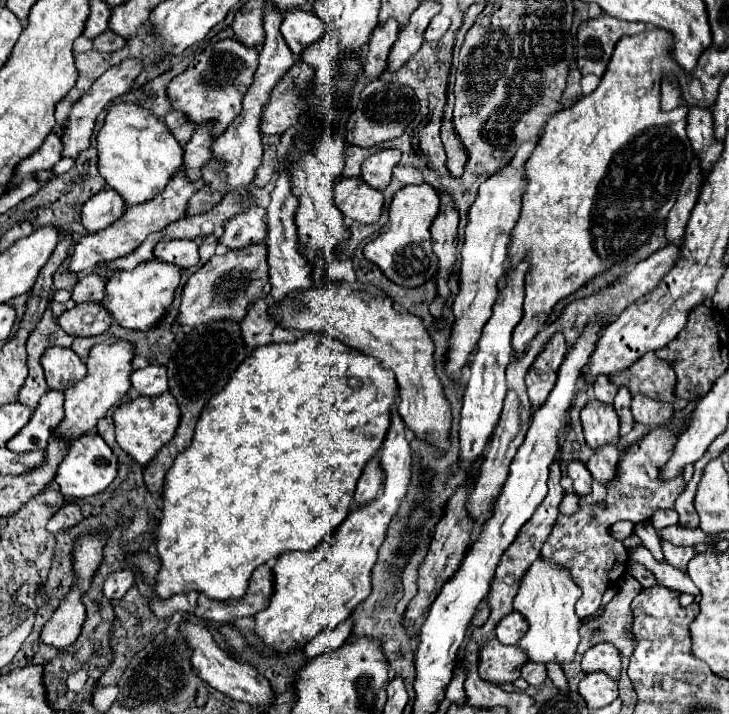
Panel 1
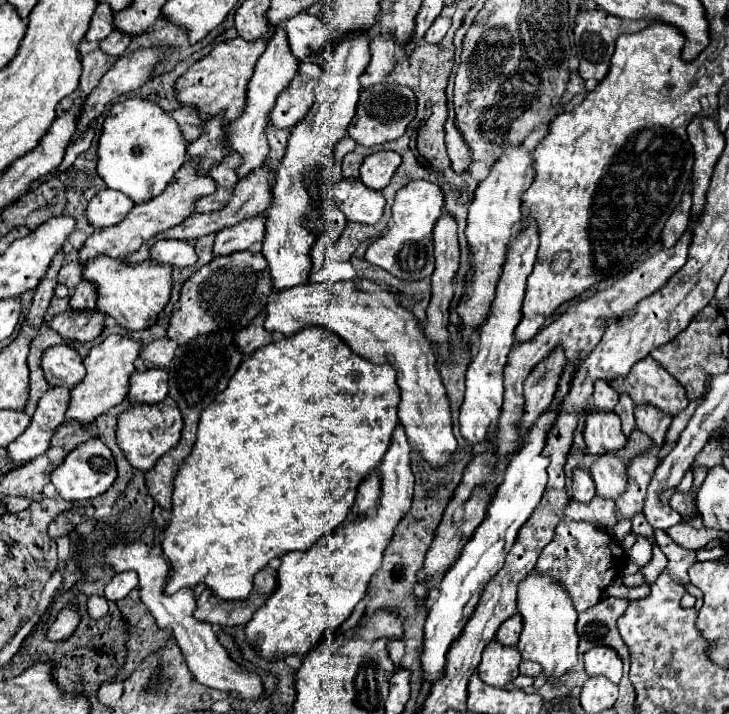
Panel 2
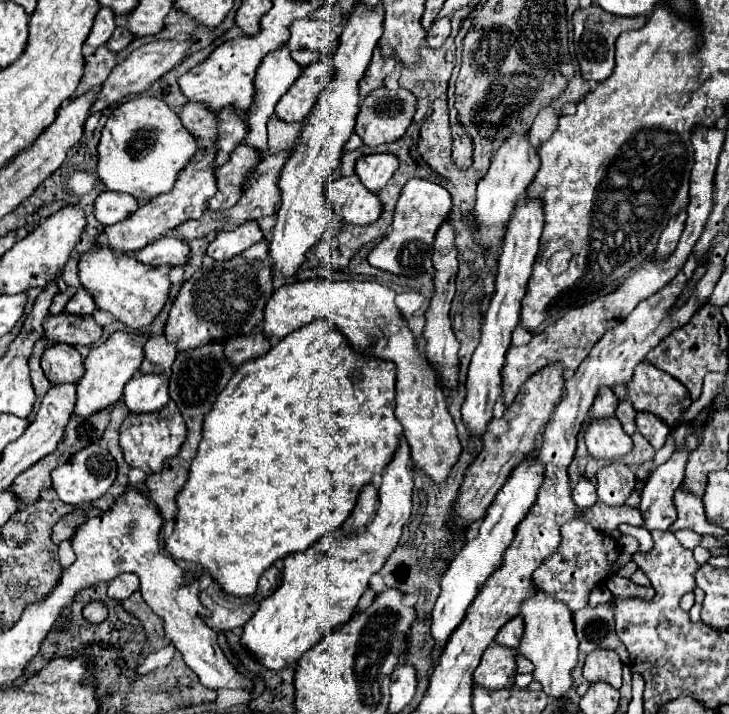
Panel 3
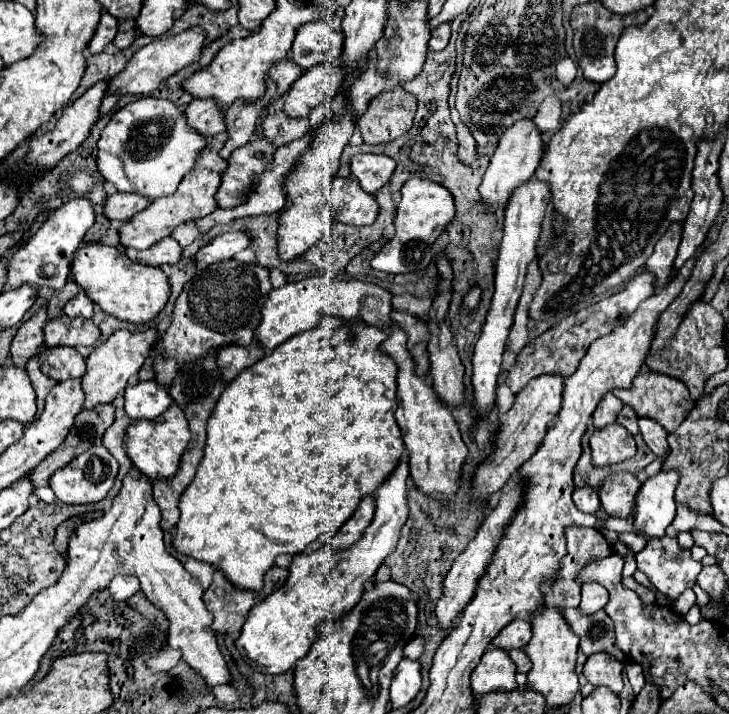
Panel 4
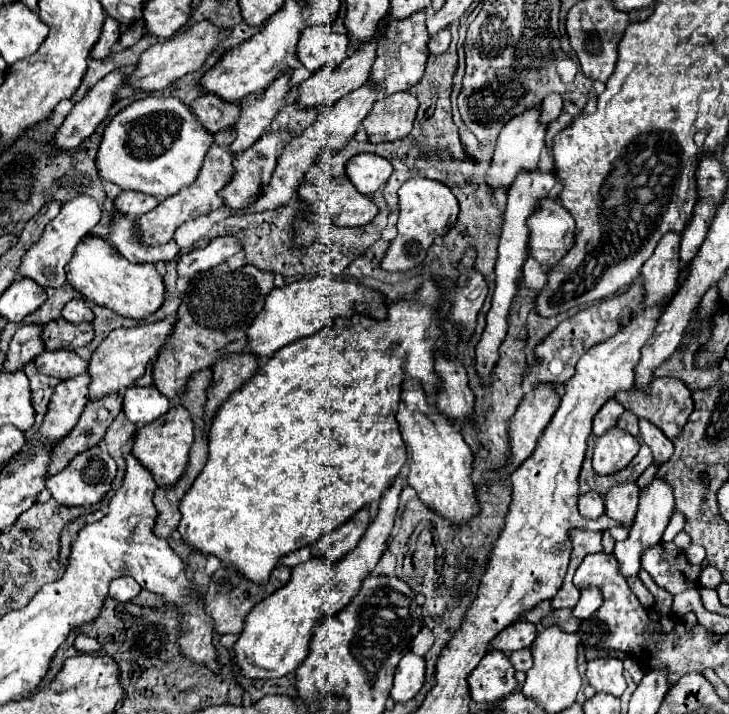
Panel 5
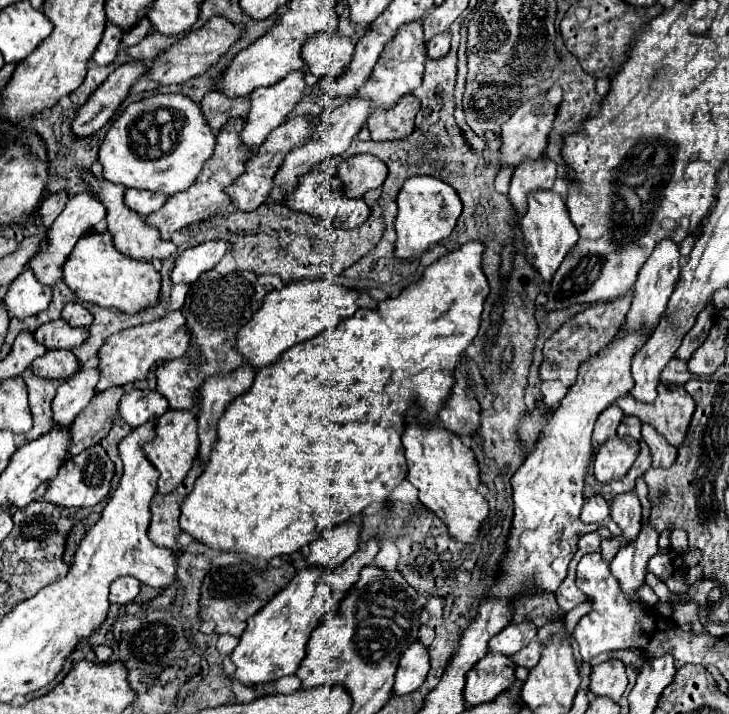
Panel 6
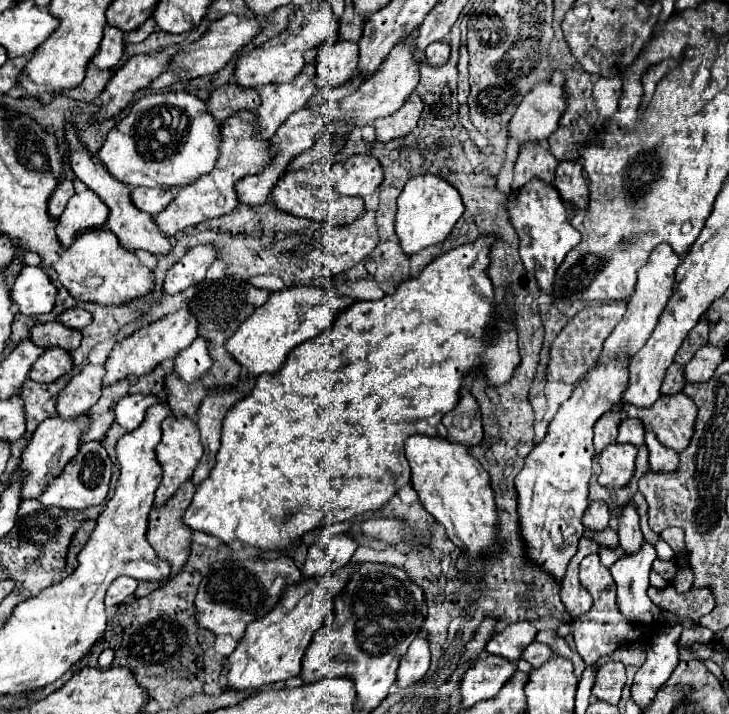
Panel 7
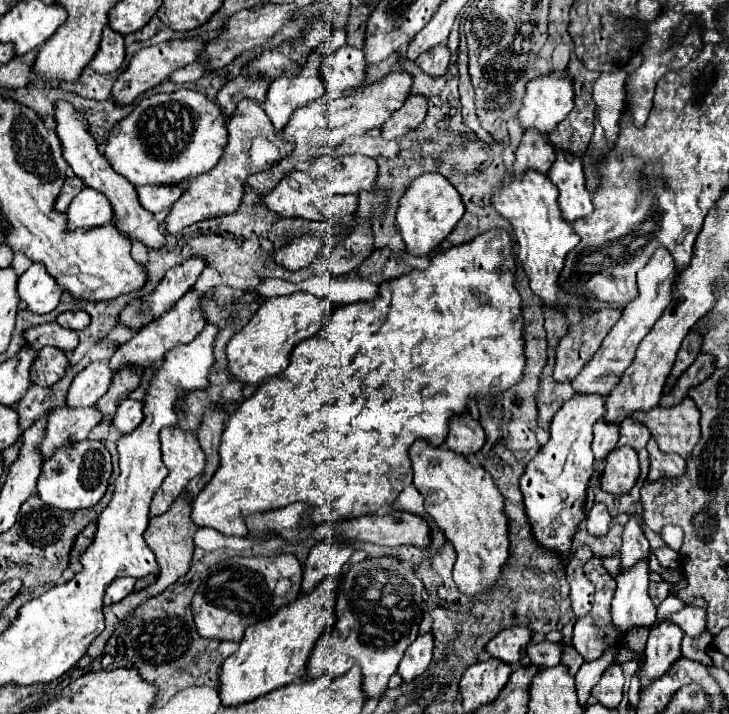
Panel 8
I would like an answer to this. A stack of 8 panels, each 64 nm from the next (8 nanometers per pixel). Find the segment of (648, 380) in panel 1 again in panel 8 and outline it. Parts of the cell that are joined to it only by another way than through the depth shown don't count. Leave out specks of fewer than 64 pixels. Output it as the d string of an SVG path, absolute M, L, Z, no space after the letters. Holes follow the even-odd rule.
M684 398L670 408L658 404L648 412L634 412L632 418L640 420L650 430L662 452L676 452L688 458L700 440L700 412L692 398Z

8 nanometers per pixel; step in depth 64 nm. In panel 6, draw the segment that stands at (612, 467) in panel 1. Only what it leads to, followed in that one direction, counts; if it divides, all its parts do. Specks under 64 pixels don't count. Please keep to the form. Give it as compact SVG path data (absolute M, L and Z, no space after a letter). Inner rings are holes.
M636 490L616 494L610 502L610 518L622 528L624 540L634 540L640 532L642 506L636 496Z

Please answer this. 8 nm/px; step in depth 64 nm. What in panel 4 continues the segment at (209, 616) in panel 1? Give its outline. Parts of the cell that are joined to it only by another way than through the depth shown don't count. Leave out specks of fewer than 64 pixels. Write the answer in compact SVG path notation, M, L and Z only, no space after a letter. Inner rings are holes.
M214 572L212 586L202 596L206 608L212 612L214 632L236 632L248 618L250 608L260 602L258 592L240 592L228 584L220 572Z

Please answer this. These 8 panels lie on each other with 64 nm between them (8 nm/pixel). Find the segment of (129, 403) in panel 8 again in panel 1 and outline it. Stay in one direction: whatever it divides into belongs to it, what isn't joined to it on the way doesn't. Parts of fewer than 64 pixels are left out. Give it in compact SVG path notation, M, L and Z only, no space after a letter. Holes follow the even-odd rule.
M148 364L146 368L132 370L132 388L142 396L160 396L168 390L168 378L164 364Z

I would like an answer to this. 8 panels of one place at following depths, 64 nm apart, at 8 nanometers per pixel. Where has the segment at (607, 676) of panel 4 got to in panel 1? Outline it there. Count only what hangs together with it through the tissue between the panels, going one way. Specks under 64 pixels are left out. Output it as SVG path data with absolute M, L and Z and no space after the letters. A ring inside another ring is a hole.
M602 642L586 650L582 656L582 668L584 672L606 672L614 680L620 678L620 652L614 644Z

